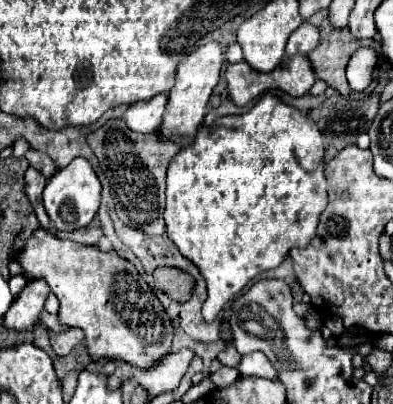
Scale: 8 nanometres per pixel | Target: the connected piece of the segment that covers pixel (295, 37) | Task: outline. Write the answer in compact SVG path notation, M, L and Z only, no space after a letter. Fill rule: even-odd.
M303 22L291 36L287 42L287 54L309 54L311 50L315 50L319 44L319 28L315 28L309 22Z

